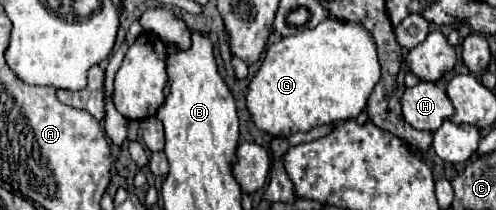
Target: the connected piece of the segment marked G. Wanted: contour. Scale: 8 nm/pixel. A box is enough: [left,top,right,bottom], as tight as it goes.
[248,18,380,136]

